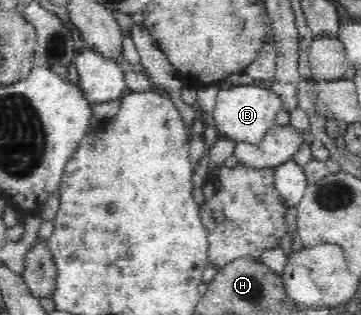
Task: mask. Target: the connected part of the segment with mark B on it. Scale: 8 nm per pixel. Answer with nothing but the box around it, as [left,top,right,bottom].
[207,85,283,143]

